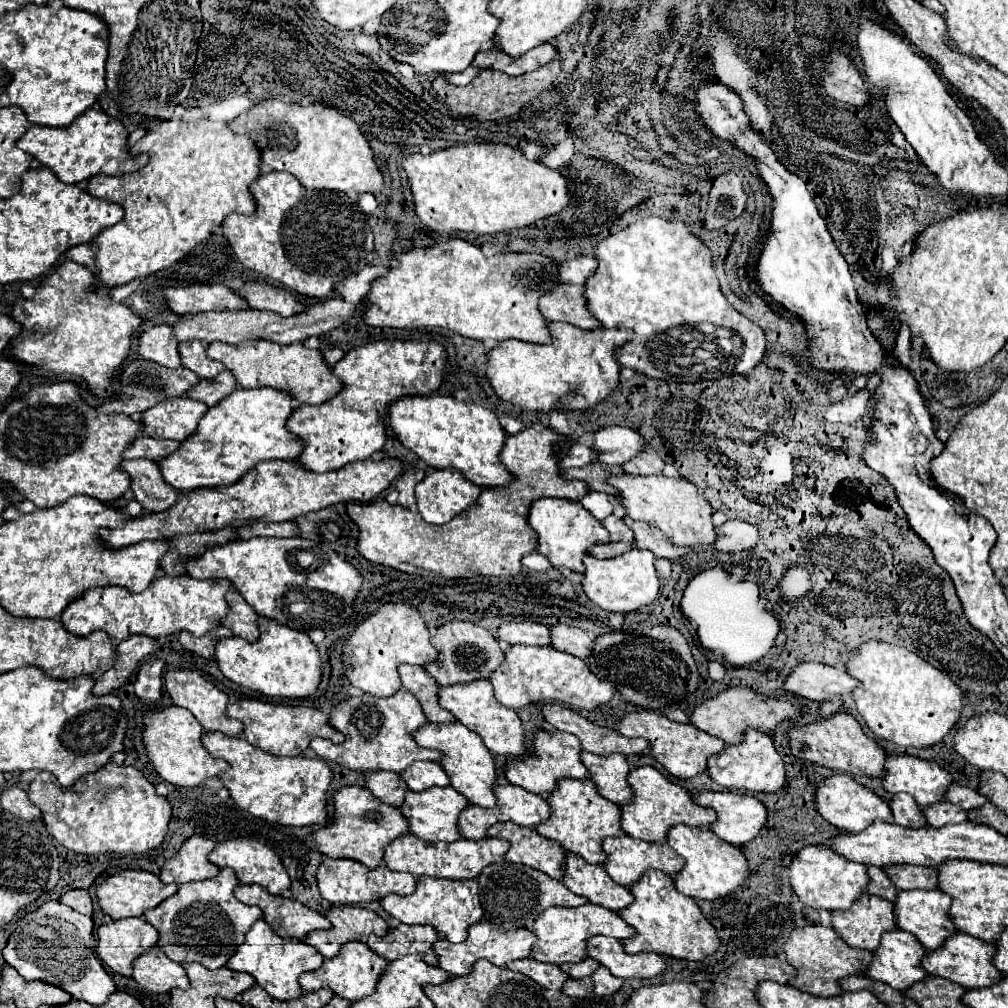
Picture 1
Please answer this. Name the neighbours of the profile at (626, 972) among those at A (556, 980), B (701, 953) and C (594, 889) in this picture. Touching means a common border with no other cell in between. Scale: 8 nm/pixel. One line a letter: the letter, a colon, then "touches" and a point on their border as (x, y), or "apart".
A: apart
B: touches (640, 952)
C: apart

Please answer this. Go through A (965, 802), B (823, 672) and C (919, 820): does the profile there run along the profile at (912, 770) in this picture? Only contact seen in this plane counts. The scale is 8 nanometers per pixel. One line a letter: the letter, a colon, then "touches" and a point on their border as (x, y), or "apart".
A: touches (947, 791)
B: apart
C: touches (911, 796)

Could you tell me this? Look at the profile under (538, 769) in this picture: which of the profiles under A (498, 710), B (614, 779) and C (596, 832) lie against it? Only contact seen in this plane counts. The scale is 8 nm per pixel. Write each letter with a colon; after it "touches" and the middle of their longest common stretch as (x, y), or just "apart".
A: touches (520, 757)
B: touches (584, 764)
C: touches (565, 779)

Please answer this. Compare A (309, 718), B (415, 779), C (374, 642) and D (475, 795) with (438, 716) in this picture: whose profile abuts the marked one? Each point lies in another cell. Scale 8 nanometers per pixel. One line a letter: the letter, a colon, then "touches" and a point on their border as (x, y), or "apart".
A: apart
B: apart
C: touches (409, 664)
D: touches (442, 723)

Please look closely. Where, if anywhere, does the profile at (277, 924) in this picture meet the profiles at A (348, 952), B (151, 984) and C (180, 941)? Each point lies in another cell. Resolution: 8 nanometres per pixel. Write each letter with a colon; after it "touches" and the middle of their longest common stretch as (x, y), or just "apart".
A: apart
B: apart
C: touches (248, 904)

